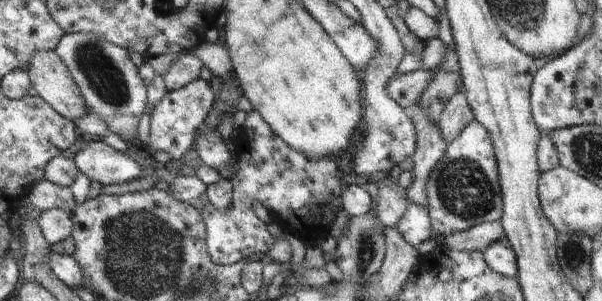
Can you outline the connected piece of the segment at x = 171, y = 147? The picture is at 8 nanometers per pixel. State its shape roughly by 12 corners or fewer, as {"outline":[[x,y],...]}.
{"outline":[[196,79],[151,112],[149,150],[181,160],[216,103]]}

